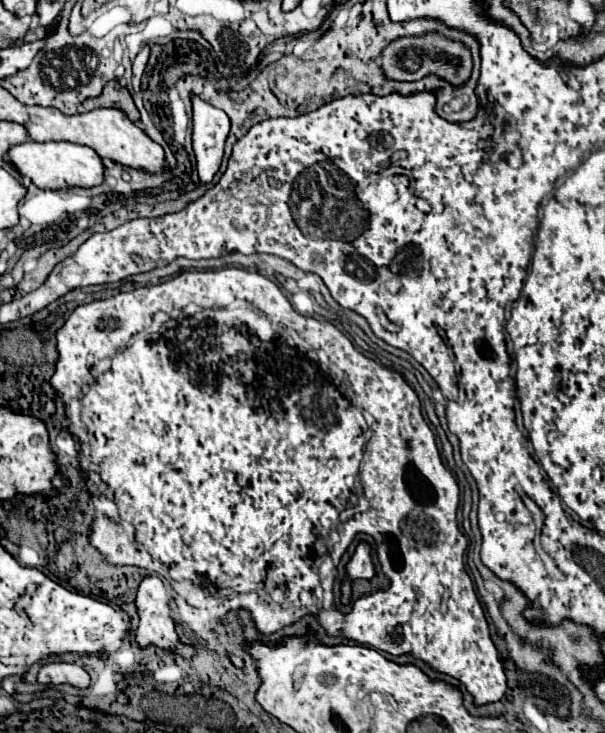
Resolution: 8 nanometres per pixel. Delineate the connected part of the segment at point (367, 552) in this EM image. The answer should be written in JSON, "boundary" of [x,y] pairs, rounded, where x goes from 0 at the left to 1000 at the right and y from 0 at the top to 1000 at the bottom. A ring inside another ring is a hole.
{"boundary":[[[593,738],[587,746],[587,754],[580,757],[580,763],[570,771],[570,787],[574,795],[590,793],[590,790],[617,790],[620,787],[620,771],[613,763],[613,749],[607,738]]]}

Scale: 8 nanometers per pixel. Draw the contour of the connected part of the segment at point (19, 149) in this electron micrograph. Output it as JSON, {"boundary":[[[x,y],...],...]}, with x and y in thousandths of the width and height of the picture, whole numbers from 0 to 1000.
{"boundary":[[[41,192],[35,198],[25,198],[15,203],[18,222],[31,231],[35,239],[45,239],[55,252],[64,258],[117,258],[117,255],[160,255],[170,250],[170,222],[167,214],[140,198],[124,195],[61,195],[61,192]]]}

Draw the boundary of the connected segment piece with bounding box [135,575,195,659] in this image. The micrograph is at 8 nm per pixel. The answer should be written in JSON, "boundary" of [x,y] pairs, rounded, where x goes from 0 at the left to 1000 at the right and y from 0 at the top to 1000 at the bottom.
{"boundary":[[[243,784],[243,787],[233,790],[230,804],[226,804],[226,814],[223,814],[223,828],[226,828],[226,836],[230,836],[230,858],[226,858],[223,872],[226,872],[226,880],[233,885],[256,880],[263,885],[283,888],[283,891],[299,894],[306,899],[316,899],[322,894],[322,883],[302,877],[296,872],[293,861],[289,861],[289,847],[283,844],[283,831],[279,831],[279,806],[276,806],[266,787]]]}

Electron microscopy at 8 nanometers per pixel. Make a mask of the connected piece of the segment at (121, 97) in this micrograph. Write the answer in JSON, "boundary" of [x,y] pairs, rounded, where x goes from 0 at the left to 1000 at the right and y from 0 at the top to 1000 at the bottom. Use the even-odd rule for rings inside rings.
{"boundary":[[[180,111],[164,132],[137,138],[137,149],[140,151],[154,151],[154,149],[167,149],[167,146],[200,149],[200,151],[210,154],[210,160],[220,168],[230,168],[230,151],[226,151],[226,146],[220,141],[217,127],[207,119],[200,119],[193,111]]]}

